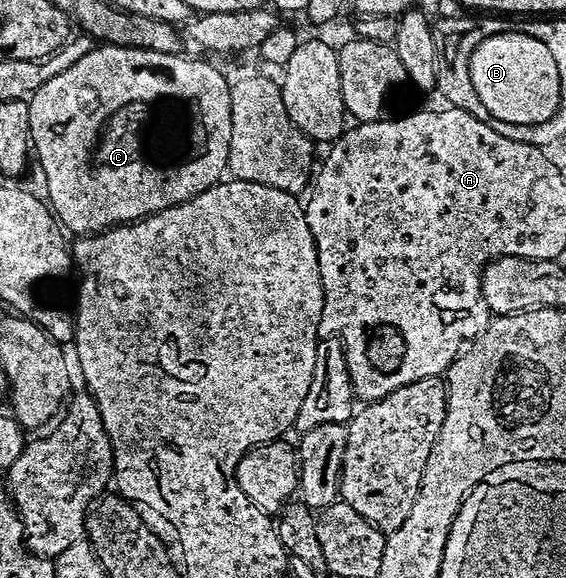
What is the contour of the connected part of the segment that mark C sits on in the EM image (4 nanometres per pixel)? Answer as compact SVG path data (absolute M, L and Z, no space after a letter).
M103 45L98 50L93 49L85 53L85 57L81 57L81 61L77 61L76 66L69 65L65 73L57 73L53 81L45 81L41 89L37 89L29 96L31 133L39 133L39 135L59 135L61 133L63 139L67 133L67 147L63 147L63 171L59 173L59 177L63 177L61 199L54 199L50 206L54 208L56 219L72 236L75 234L75 237L86 237L120 223L135 223L138 219L145 219L148 215L155 215L159 211L197 197L202 191L209 189L224 178L231 140L231 83L213 64L206 63L203 59L187 58L186 54L166 55L136 47Z

